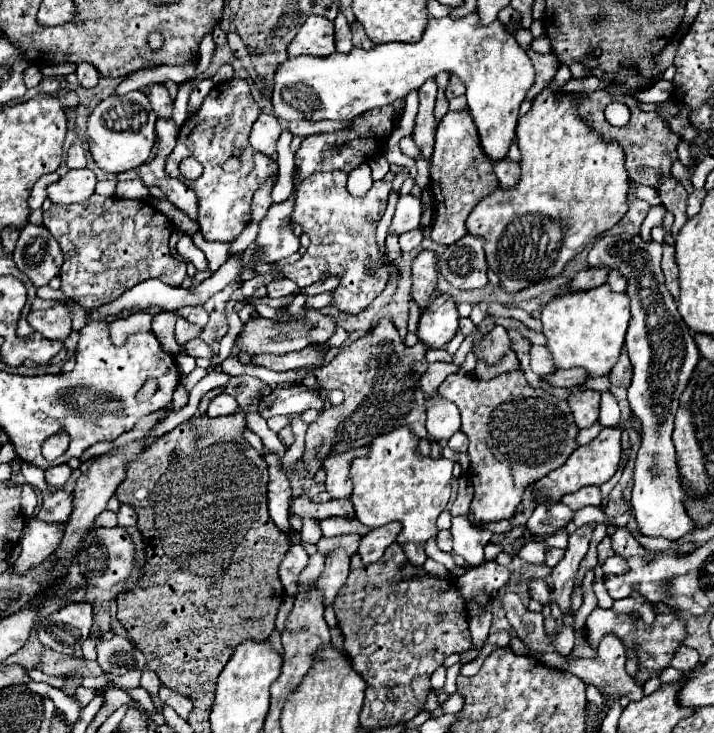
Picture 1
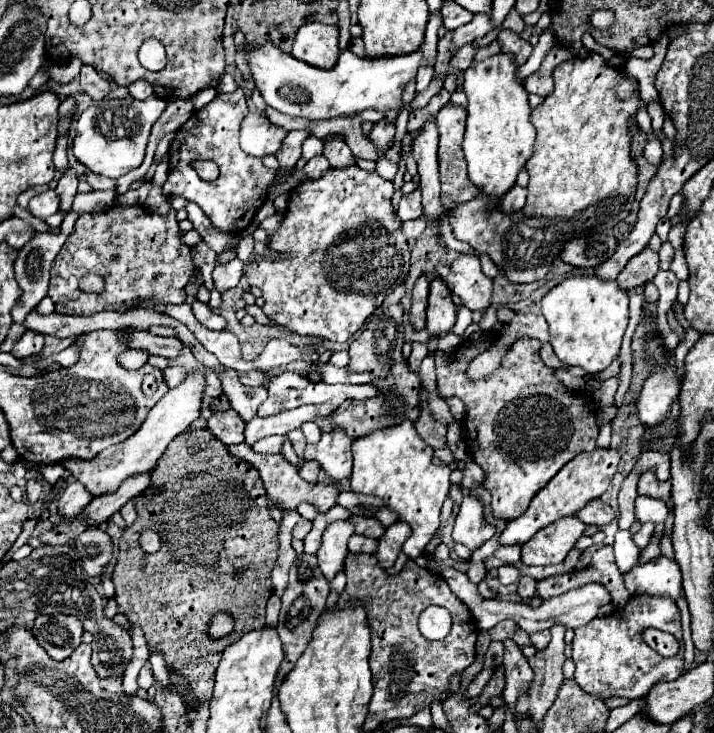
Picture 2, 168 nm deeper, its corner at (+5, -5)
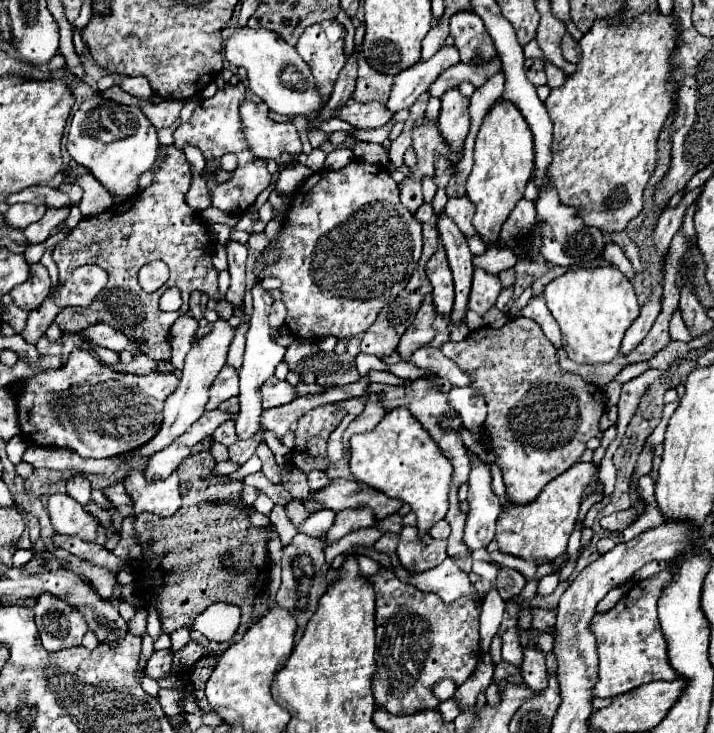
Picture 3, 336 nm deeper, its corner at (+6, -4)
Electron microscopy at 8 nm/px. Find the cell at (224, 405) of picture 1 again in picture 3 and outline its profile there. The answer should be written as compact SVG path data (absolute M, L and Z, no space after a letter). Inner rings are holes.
M234 421L222 423L222 425L216 429L216 433L214 433L212 437L214 437L216 443L224 443L224 445L236 443L236 441L238 441L238 435L236 435L236 431L234 431Z

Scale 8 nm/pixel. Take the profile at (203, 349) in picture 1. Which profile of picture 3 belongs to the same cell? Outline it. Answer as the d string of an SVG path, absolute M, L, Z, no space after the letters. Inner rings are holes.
M106 323L90 325L88 329L84 329L84 331L80 333L80 337L88 337L88 341L92 341L92 345L100 345L100 347L106 347L106 349L112 349L112 351L128 349L132 355L142 353L142 343L130 341L126 335L118 333L116 329L112 329L112 327L106 325Z

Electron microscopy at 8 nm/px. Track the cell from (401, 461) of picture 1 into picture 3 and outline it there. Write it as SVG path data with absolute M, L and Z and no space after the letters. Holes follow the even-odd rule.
M392 409L374 431L352 435L350 471L356 481L366 483L388 497L410 503L418 517L420 535L428 533L434 523L444 519L448 511L448 485L452 477L450 461L436 449L430 433L408 413L408 409Z

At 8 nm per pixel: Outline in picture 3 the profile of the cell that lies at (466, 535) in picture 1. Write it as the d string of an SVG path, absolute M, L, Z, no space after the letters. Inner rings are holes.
M480 461L470 469L468 477L468 521L464 529L464 543L474 551L486 547L496 533L496 519L500 515L500 501L492 491L490 465Z

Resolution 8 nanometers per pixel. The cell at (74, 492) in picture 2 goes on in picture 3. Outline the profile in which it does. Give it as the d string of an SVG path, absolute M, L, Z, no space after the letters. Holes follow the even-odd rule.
M74 475L68 479L66 483L66 489L68 489L68 495L78 501L80 505L86 505L90 501L90 481L84 477L84 475Z

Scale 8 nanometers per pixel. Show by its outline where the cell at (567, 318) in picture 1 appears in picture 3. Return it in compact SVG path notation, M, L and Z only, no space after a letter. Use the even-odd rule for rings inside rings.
M612 265L594 269L568 269L544 289L548 309L558 321L564 351L576 363L606 363L618 351L626 329L638 317L638 301L632 283Z

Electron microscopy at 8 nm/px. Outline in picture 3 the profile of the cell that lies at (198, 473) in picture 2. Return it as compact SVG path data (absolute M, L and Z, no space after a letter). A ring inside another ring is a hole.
M210 451L188 457L178 467L182 491L180 511L166 519L152 513L142 513L140 517L136 517L136 535L140 541L144 541L144 535L150 535L150 539L154 541L154 549L172 549L162 557L150 555L146 561L134 565L134 575L140 585L144 585L140 593L142 607L146 609L150 603L154 603L156 611L160 613L164 633L170 635L172 631L186 627L192 641L202 643L206 651L222 651L226 649L226 643L208 641L202 633L190 629L190 621L194 621L210 603L224 601L238 605L242 611L241 623L231 643L240 641L246 629L254 623L254 599L258 595L258 587L262 587L262 581L266 581L266 575L270 571L266 549L268 535L252 527L246 515L246 503L238 497L244 481L228 483L226 477L210 477L214 465L216 461L212 459ZM208 497L220 497L220 503L212 505L208 503ZM226 553L234 563L240 563L236 575L228 575L222 565Z

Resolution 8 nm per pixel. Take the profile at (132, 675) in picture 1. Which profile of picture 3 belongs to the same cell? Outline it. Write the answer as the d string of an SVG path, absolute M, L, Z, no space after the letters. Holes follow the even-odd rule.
M154 651L146 663L146 675L152 679L160 679L172 669L174 651Z

